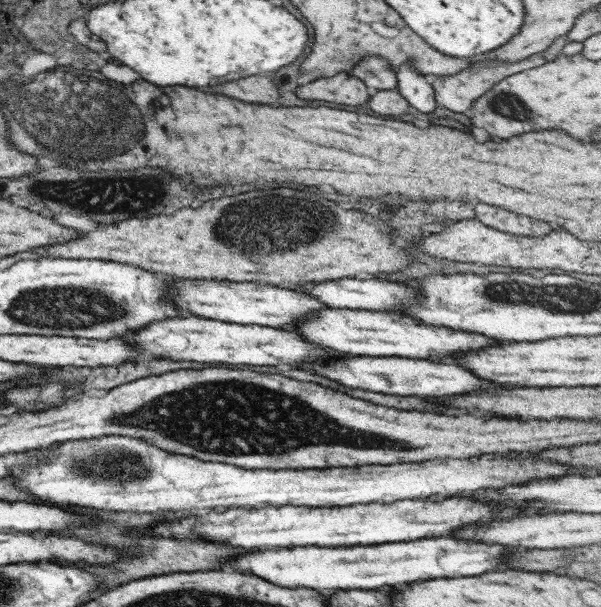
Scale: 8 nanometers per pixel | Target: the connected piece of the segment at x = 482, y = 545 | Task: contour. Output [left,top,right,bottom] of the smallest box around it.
[231,536,509,590]

